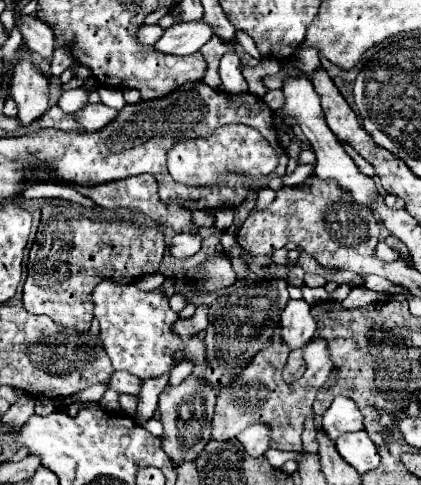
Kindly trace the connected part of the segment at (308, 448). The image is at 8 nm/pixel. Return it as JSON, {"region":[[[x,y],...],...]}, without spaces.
{"region":[[[308,418],[308,420],[306,420],[304,432],[302,432],[302,444],[304,444],[304,452],[306,452],[306,454],[316,454],[316,452],[318,452],[316,422],[314,422],[314,418]]]}

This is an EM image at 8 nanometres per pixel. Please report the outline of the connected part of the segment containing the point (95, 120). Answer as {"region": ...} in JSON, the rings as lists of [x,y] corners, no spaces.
{"region":[[[86,104],[82,110],[78,110],[74,114],[76,122],[88,130],[88,132],[94,132],[94,130],[100,130],[104,128],[104,124],[112,122],[116,116],[116,110],[114,108],[108,108],[104,104]]]}

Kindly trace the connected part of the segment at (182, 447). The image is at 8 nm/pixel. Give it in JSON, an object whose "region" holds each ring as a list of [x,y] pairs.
{"region":[[[188,376],[180,386],[164,388],[164,392],[160,394],[158,410],[162,414],[160,422],[164,426],[160,440],[164,452],[174,462],[174,466],[180,466],[184,462],[194,462],[208,444],[208,440],[212,438],[214,404],[216,404],[216,396],[212,396],[212,388],[208,388],[208,384],[204,384],[204,380],[196,376]]]}

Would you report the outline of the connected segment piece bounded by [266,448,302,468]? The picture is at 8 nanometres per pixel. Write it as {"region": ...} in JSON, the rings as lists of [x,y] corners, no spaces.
{"region":[[[272,448],[266,452],[266,456],[268,456],[268,462],[272,462],[274,468],[280,468],[288,460],[294,460],[298,464],[302,460],[302,454],[300,452],[282,452],[282,450],[272,450]]]}

